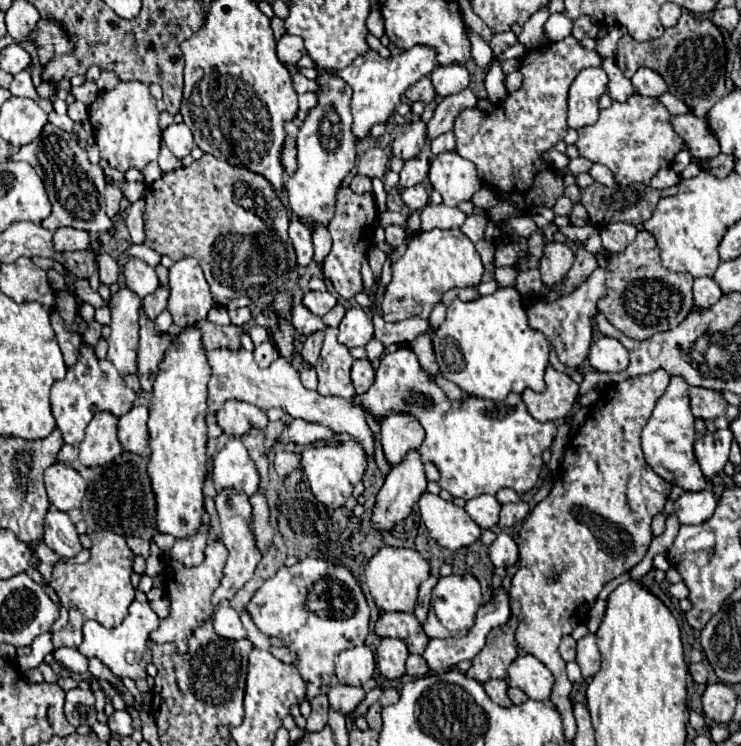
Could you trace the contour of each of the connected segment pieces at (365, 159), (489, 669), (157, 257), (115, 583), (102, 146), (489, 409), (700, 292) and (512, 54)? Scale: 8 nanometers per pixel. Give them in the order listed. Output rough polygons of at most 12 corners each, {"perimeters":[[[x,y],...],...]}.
{"perimeters":[[[379,146],[369,148],[357,162],[357,172],[383,178],[387,156]],[[517,618],[489,632],[467,678],[507,678],[517,658]],[[131,246],[119,256],[123,266],[125,256],[137,256],[151,268],[161,262],[161,254],[149,246]],[[93,532],[85,564],[55,562],[51,586],[69,612],[53,646],[81,628],[121,624],[135,598],[123,536]],[[117,84],[89,106],[101,158],[143,170],[161,146],[147,84]],[[401,346],[355,396],[425,430],[453,498],[537,486],[557,424],[521,394],[449,400]],[[697,278],[693,284],[693,306],[711,308],[721,290],[713,278]],[[517,42],[515,46],[507,48],[497,56],[499,62],[507,58],[521,58],[525,54],[523,44]]]}

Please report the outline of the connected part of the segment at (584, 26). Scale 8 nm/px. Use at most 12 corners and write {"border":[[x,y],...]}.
{"border":[[589,16],[575,20],[571,36],[595,38],[599,24]]}

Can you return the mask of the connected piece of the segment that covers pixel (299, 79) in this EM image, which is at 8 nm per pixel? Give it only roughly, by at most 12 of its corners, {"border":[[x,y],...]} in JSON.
{"border":[[293,72],[293,88],[298,94],[315,92],[317,84]]}

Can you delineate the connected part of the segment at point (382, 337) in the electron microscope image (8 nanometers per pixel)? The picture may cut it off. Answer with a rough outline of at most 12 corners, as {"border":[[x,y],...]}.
{"border":[[375,296],[371,312],[375,340],[383,346],[411,342],[429,332],[427,320],[409,318],[397,324],[381,320]]}

